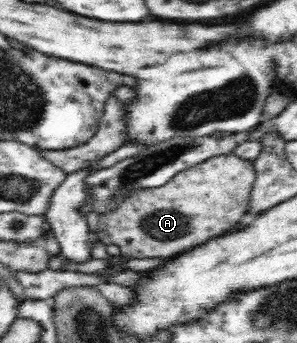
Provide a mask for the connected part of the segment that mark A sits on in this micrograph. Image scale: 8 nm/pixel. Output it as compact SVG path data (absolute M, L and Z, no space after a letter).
M235 154L213 157L175 175L161 188L129 194L115 212L99 216L94 238L119 246L120 256L127 259L170 258L235 228L251 206L254 162Z

